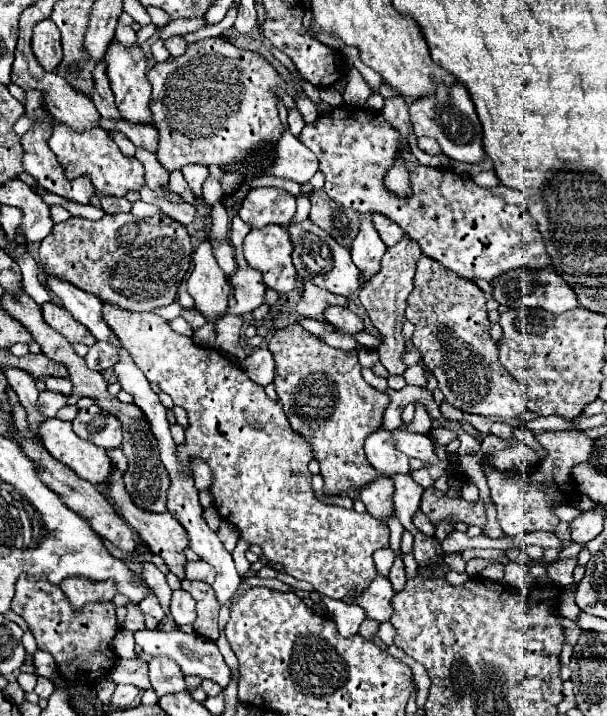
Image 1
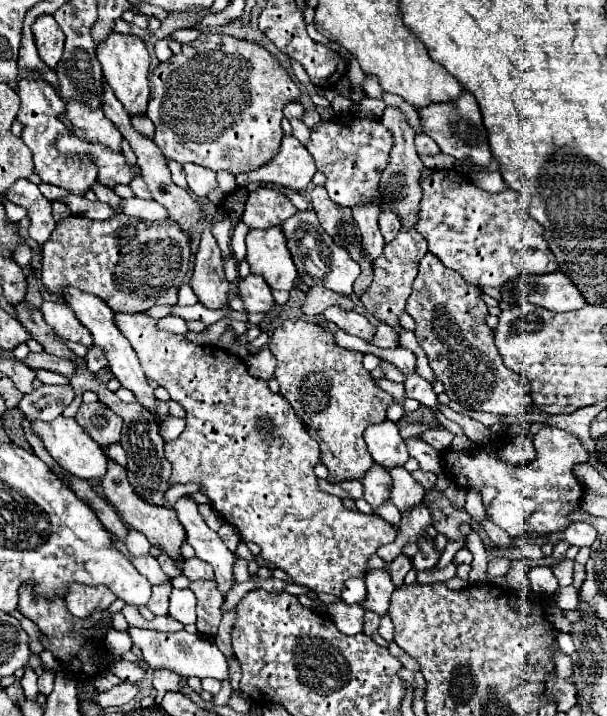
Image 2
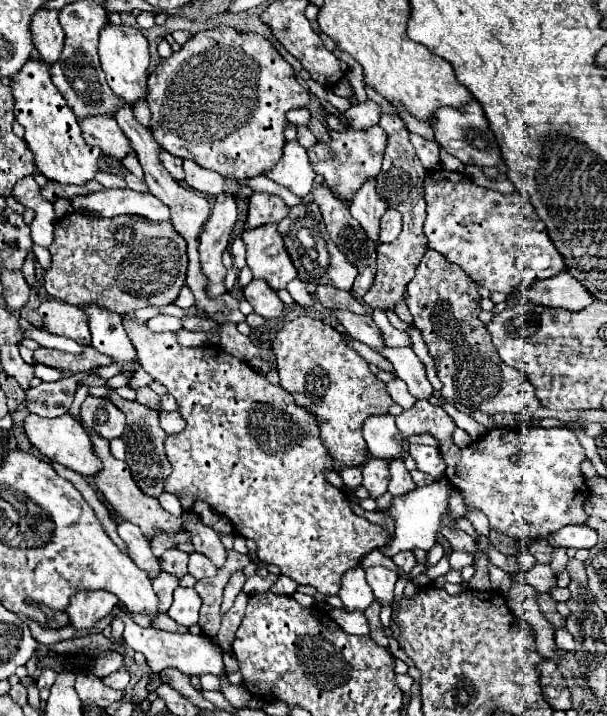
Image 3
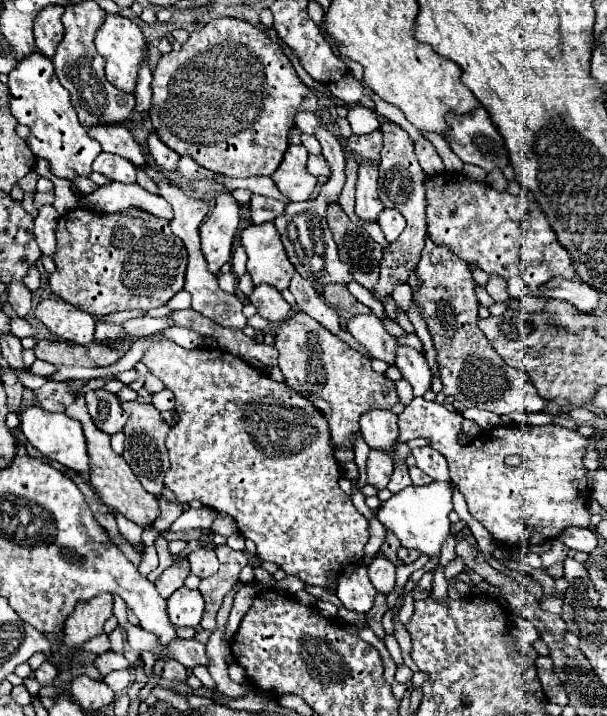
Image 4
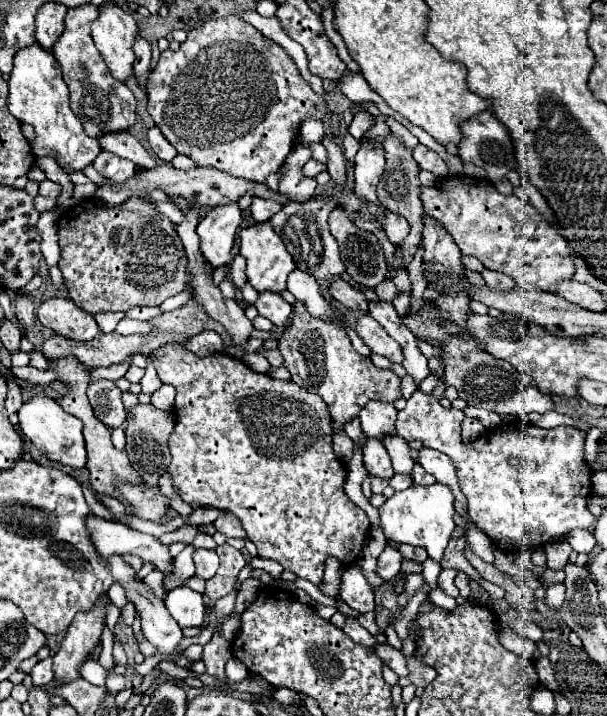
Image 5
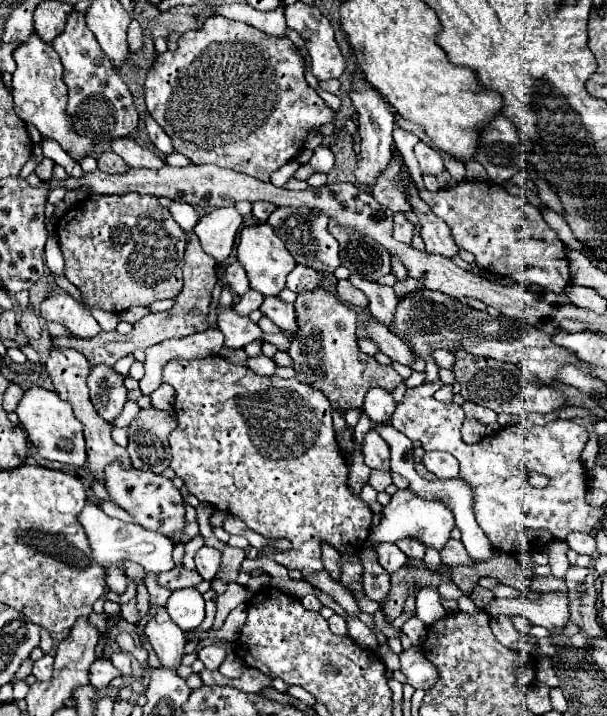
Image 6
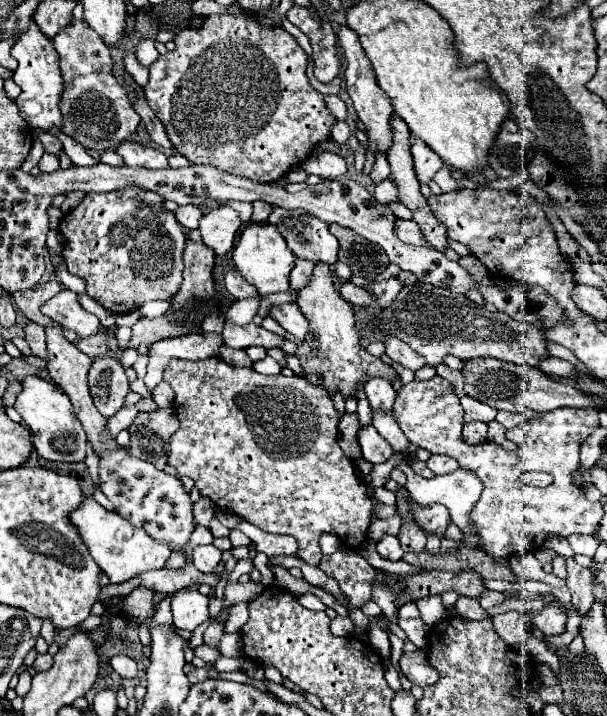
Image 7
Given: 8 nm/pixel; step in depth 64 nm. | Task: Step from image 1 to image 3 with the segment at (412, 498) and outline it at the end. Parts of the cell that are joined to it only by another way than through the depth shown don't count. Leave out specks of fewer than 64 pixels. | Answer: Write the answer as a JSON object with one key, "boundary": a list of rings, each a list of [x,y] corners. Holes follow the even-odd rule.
{"boundary":[[[407,439],[403,440],[403,453],[398,460],[390,460],[390,472],[392,472],[392,478],[390,478],[390,484],[388,484],[388,492],[392,496],[400,496],[412,488],[416,488],[416,484],[412,482],[408,470],[404,464],[404,459],[409,456],[409,442]]]}

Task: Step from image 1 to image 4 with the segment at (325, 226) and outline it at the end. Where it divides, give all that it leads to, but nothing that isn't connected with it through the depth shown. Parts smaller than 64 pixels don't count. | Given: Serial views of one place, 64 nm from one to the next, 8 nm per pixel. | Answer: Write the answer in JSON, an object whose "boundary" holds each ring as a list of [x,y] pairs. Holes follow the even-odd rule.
{"boundary":[[[332,204],[326,214],[328,228],[334,234],[334,242],[338,244],[340,260],[352,268],[352,278],[364,288],[372,290],[376,280],[380,278],[380,260],[382,246],[374,242],[366,230],[358,228],[344,214],[340,204]]]}

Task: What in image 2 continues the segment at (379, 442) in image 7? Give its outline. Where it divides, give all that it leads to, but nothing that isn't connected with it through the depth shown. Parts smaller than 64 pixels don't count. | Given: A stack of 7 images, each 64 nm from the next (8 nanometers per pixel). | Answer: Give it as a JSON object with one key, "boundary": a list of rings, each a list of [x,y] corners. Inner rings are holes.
{"boundary":[[[374,464],[364,474],[362,486],[364,486],[364,500],[372,504],[372,508],[376,510],[384,500],[390,498],[390,488],[392,488],[390,472],[386,468],[380,468],[380,464]]]}

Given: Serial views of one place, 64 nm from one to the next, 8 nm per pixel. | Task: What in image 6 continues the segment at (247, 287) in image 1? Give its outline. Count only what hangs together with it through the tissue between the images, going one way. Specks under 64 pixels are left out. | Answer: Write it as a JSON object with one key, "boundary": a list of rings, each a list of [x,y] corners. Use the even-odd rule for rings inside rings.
{"boundary":[[[264,298],[262,306],[260,306],[260,312],[264,316],[268,316],[276,326],[280,326],[284,332],[288,334],[296,334],[296,310],[294,310],[294,304],[286,304],[282,302],[280,298]]]}

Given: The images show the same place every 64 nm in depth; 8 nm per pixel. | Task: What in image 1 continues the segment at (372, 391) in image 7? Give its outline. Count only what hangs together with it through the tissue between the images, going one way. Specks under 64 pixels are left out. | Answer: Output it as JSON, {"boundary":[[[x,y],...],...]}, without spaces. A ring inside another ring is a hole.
{"boundary":[[[378,428],[366,438],[364,444],[368,462],[376,468],[376,472],[394,476],[398,472],[410,472],[408,468],[408,456],[396,448],[396,440],[392,440],[392,430]]]}

